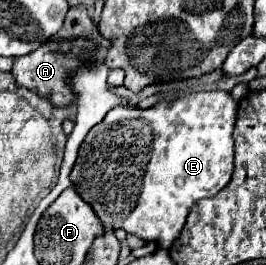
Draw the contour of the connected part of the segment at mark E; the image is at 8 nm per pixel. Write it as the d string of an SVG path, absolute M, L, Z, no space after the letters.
M197 92L143 110L115 106L85 136L71 180L107 230L123 228L169 248L197 200L217 194L233 174L237 102L227 92Z

